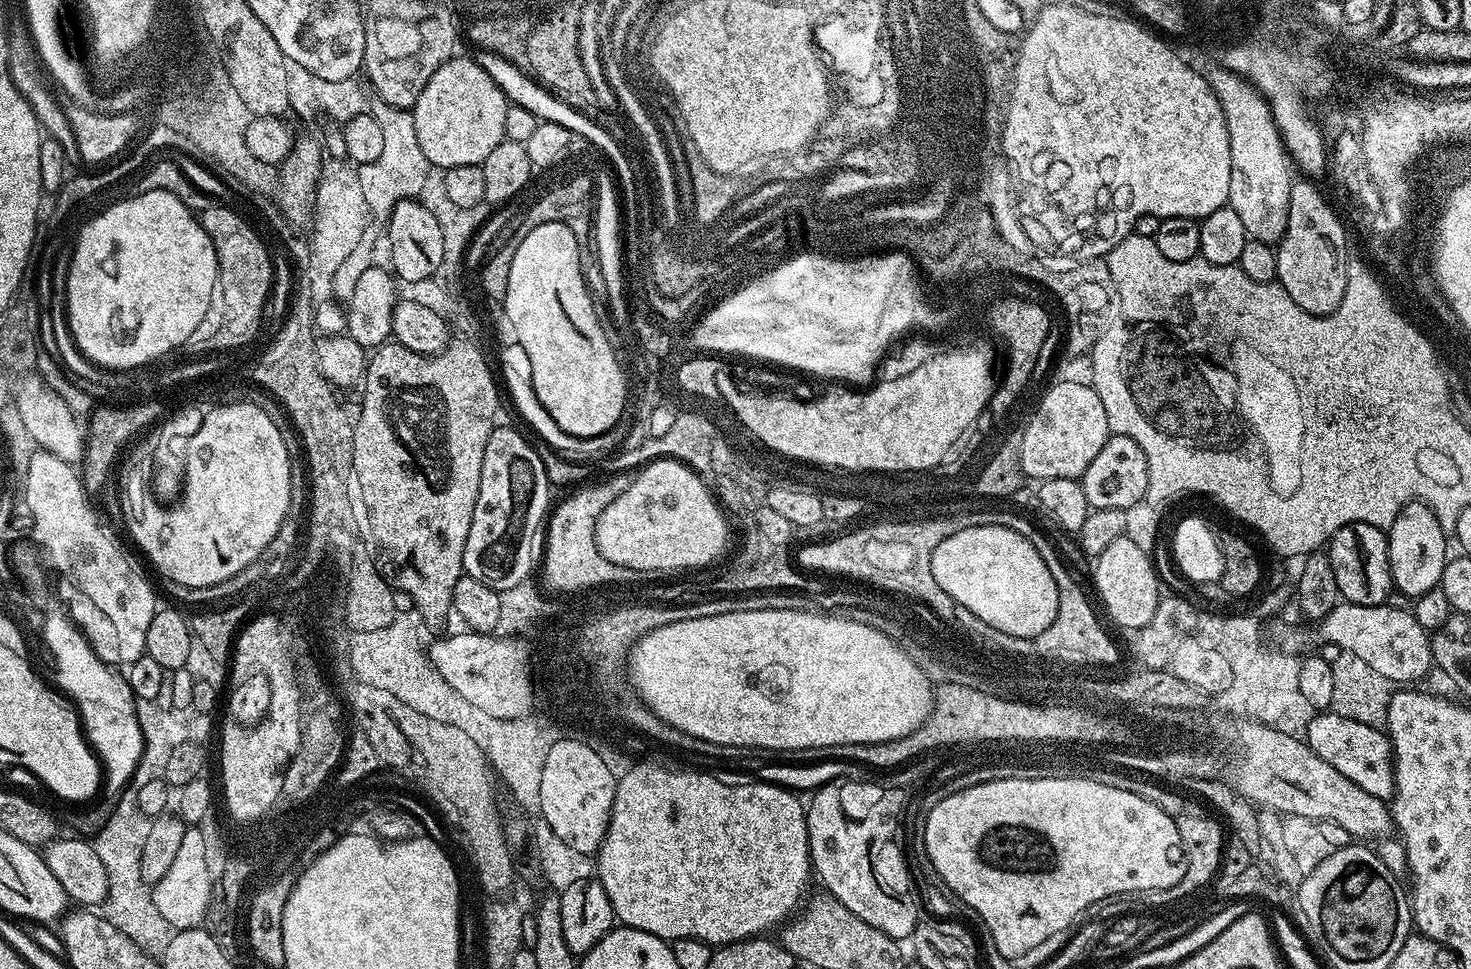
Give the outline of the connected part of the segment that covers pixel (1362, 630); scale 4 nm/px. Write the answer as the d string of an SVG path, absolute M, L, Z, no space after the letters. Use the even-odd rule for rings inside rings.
M1340 602L1320 623L1324 625L1324 636L1328 636L1326 645L1358 652L1373 668L1401 685L1408 686L1411 680L1422 679L1433 663L1429 629L1420 625L1415 611L1395 608L1392 602L1374 606Z

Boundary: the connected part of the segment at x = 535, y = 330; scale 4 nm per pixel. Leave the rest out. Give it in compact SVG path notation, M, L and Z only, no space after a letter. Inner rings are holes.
M547 221L531 230L515 251L510 265L506 296L502 301L508 324L516 335L515 343L530 356L533 370L533 389L550 417L566 434L578 437L598 436L611 430L625 412L626 377L616 352L606 340L603 327L595 314L591 294L582 278L578 242L574 242L577 229L560 221Z

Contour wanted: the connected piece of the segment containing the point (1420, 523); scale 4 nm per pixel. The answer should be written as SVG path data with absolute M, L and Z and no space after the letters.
M1415 502L1404 505L1403 510L1394 518L1391 528L1387 529L1386 535L1395 591L1409 598L1433 591L1440 583L1444 567L1450 559L1450 551L1448 552L1449 537L1427 504Z

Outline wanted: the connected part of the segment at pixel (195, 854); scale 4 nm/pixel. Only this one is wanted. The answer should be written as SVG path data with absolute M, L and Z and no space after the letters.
M185 827L182 847L174 857L174 863L151 889L152 901L154 906L158 906L158 914L166 918L166 922L172 929L199 928L203 925L204 915L212 902L214 893L212 867L205 855L205 840L202 839L199 827Z

